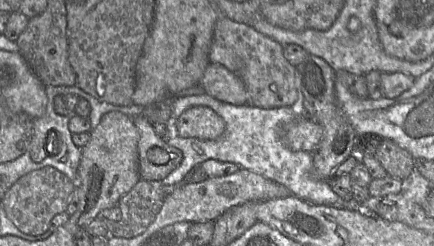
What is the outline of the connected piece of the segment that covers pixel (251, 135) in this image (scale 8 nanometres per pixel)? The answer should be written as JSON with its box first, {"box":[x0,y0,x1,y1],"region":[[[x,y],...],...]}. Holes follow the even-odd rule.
{"box":[162,94,339,206],"region":[[[202,94],[171,99],[171,117],[166,122],[167,132],[162,138],[168,145],[178,148],[183,154],[181,164],[162,181],[165,189],[174,189],[183,183],[185,175],[196,165],[214,159],[222,162],[232,162],[240,168],[257,173],[267,179],[284,185],[289,192],[307,202],[318,205],[333,206],[339,202],[339,196],[332,190],[328,180],[312,178],[313,154],[306,151],[292,151],[280,137],[280,126],[294,121],[300,116],[306,116],[299,105],[292,107],[277,107],[264,109],[251,105],[235,106],[214,97]],[[195,106],[211,108],[225,121],[225,131],[217,139],[201,140],[198,138],[183,138],[178,135],[177,118],[187,109]]]}

